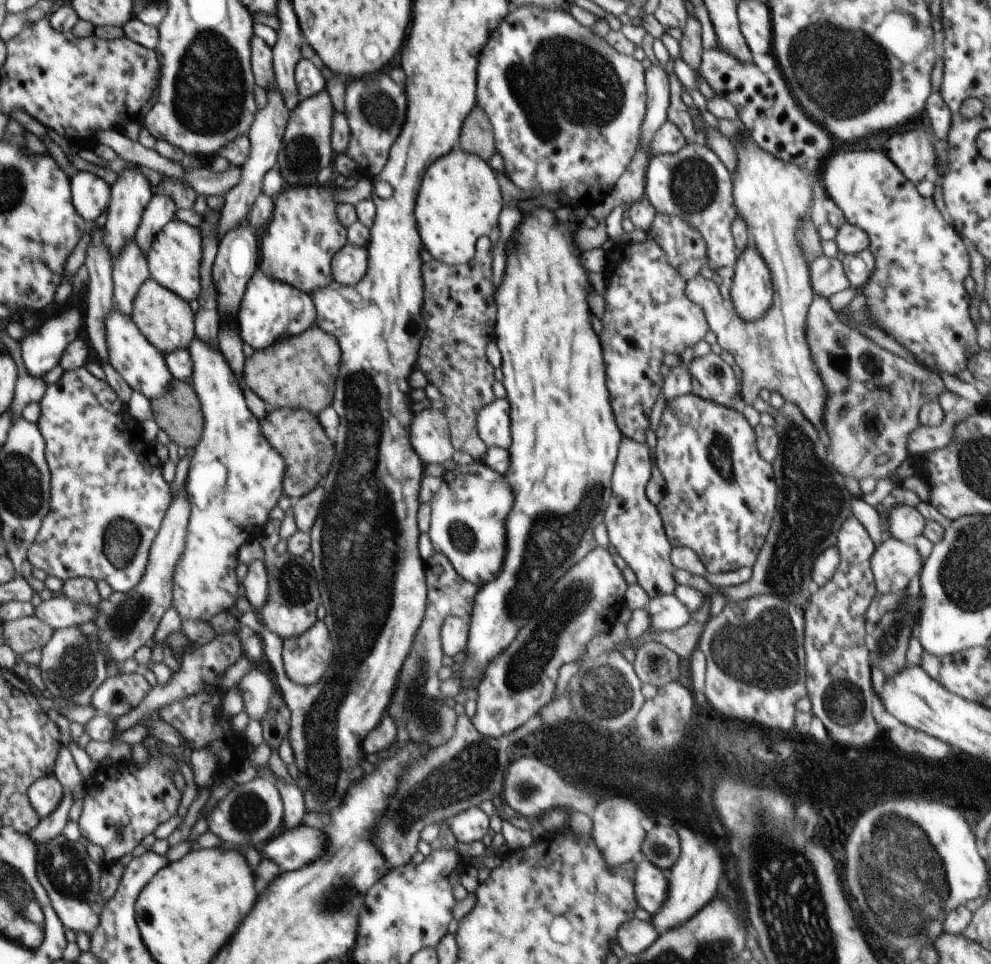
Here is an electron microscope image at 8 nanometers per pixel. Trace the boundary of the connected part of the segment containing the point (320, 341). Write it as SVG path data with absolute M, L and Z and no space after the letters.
M314 325L302 334L254 352L245 360L243 380L246 388L255 392L272 410L306 408L318 416L332 404L340 362L338 339Z

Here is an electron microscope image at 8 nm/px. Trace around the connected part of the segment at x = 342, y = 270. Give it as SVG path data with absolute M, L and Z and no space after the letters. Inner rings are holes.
M346 243L331 262L334 280L348 286L356 284L366 274L368 257L367 247Z

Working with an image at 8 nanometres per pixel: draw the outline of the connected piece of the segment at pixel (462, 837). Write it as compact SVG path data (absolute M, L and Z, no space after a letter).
M470 807L455 814L448 825L458 842L482 841L490 830L489 816L480 807Z

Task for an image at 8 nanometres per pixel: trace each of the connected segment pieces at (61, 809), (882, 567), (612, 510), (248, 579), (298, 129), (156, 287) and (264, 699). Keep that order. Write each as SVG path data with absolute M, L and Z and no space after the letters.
M66 791L63 799L60 801L59 807L52 811L49 817L40 819L40 824L30 832L29 837L37 845L45 845L53 838L63 834L64 826L69 821L70 807L73 803L73 796Z
M892 536L879 544L871 558L871 569L878 592L901 593L915 574L920 574L923 556L914 544L908 544Z
M628 437L621 438L617 461L611 478L612 498L608 503L604 520L609 542L625 560L640 585L650 598L675 592L675 566L671 561L672 545L664 530L657 506L646 497L645 488L652 476L653 450L646 443Z
M257 560L248 565L248 573L241 585L242 600L257 613L266 604L269 595L267 570L262 561Z
M326 89L313 97L308 97L289 112L277 162L281 175L289 187L316 185L320 170L332 166L331 134L334 113L335 108Z
M153 278L148 279L133 300L132 320L140 332L164 354L175 350L188 350L195 339L195 314L189 303L166 287L160 286Z
M252 668L250 674L244 676L239 683L244 698L244 710L252 720L262 721L270 708L270 699L275 693L270 678Z

